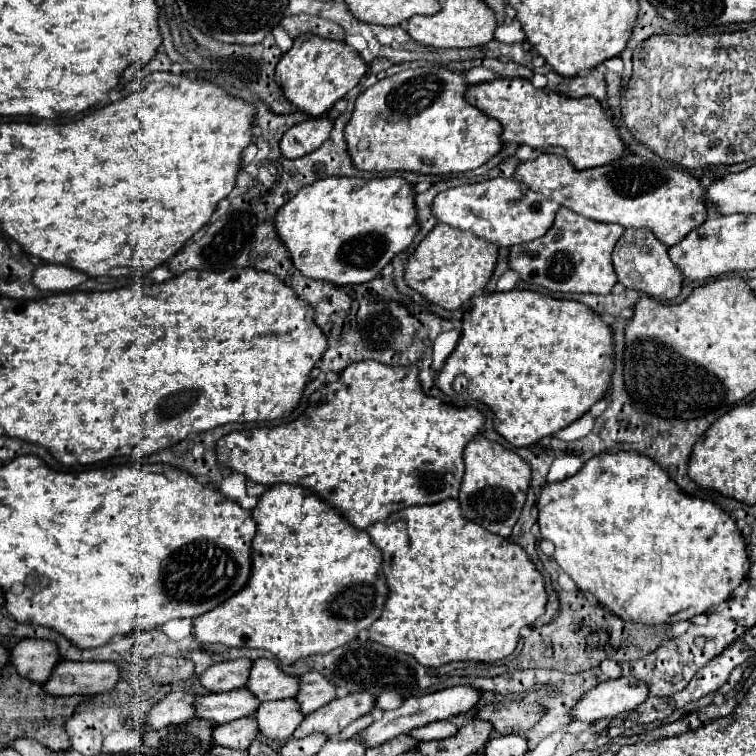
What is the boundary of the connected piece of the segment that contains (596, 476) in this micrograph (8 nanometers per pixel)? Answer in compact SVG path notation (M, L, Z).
M619 451L619 453L599 453L595 457L591 457L579 473L575 473L573 477L567 477L565 481L559 483L547 483L541 489L541 495L537 499L537 509L539 509L539 529L541 529L541 537L551 541L555 545L555 561L557 565L575 581L575 585L583 591L583 593L591 593L601 605L609 607L617 617L625 619L625 621L633 621L633 623L645 623L645 625L659 625L659 623L671 623L675 621L687 621L693 615L705 613L711 605L717 605L721 601L727 601L731 591L745 579L747 571L749 571L749 559L745 553L745 541L743 535L739 533L739 529L735 527L735 521L723 511L719 509L713 501L705 501L699 497L689 497L687 493L683 493L675 481L671 481L671 477L649 457L639 455L635 451Z

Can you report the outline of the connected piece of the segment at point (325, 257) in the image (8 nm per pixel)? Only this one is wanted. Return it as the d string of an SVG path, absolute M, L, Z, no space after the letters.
M327 177L301 187L299 193L279 209L275 215L275 231L303 277L335 285L367 283L379 273L379 269L391 263L397 253L411 245L415 233L419 231L413 203L413 187L401 177Z

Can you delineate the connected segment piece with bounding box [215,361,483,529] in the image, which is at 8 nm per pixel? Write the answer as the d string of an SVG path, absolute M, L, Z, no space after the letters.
M357 361L357 363L351 363L347 369L343 369L339 373L337 381L327 383L321 389L317 389L309 397L307 409L295 421L289 421L289 423L277 425L277 427L257 427L257 429L233 431L233 433L229 433L229 435L225 435L217 441L215 455L217 455L217 463L221 467L227 467L233 473L241 473L247 479L251 479L253 483L265 485L265 487L273 487L277 483L291 483L291 485L305 487L311 493L315 493L321 501L333 505L347 519L347 523L351 523L357 529L367 529L371 523L383 521L399 509L413 507L413 505L433 505L433 503L439 503L439 501L445 501L445 499L455 499L457 493L459 493L461 477L463 477L463 449L479 433L481 425L483 425L483 415L475 407L459 409L459 407L453 407L453 405L447 405L447 403L439 401L437 397L427 397L421 391L419 377L417 377L417 367L387 367L379 361Z

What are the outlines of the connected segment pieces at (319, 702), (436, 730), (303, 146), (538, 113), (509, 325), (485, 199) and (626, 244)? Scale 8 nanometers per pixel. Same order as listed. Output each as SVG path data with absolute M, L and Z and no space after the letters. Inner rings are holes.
M307 671L299 677L299 693L295 695L295 701L299 703L301 713L313 713L331 699L335 699L335 687L321 673Z
M435 721L431 725L425 725L423 729L413 729L407 733L409 737L415 737L417 741L441 741L457 733L457 727L449 721Z
M317 117L317 119L307 119L299 125L293 125L281 139L279 149L283 157L287 159L297 159L303 157L315 149L321 147L323 141L329 139L329 133L333 129L333 121L327 117Z
M499 77L493 81L469 85L465 99L487 117L501 121L501 139L507 143L529 145L541 153L567 157L575 169L591 169L617 159L625 145L613 127L613 121L601 109L595 97L571 99L547 89L535 89L529 79Z
M519 289L475 295L469 303L469 309L463 313L459 343L437 373L435 387L449 397L473 399L487 405L493 411L495 431L509 445L527 447L561 431L583 417L591 405L603 397L613 371L613 339L609 325L605 325L589 307L579 301L553 299L535 291ZM457 375L465 375L469 381L469 387L459 395L453 391Z
M489 179L473 185L461 185L439 193L433 199L431 213L439 223L473 231L477 237L495 243L497 247L513 247L517 243L543 237L553 225L559 205L543 199L515 179Z
M625 229L625 233L621 235L621 239L613 249L613 267L619 283L623 283L627 289L643 291L659 301L675 299L681 293L683 277L679 269L671 263L667 255L667 247L659 243L657 237L647 229L639 229L639 235L635 229Z

